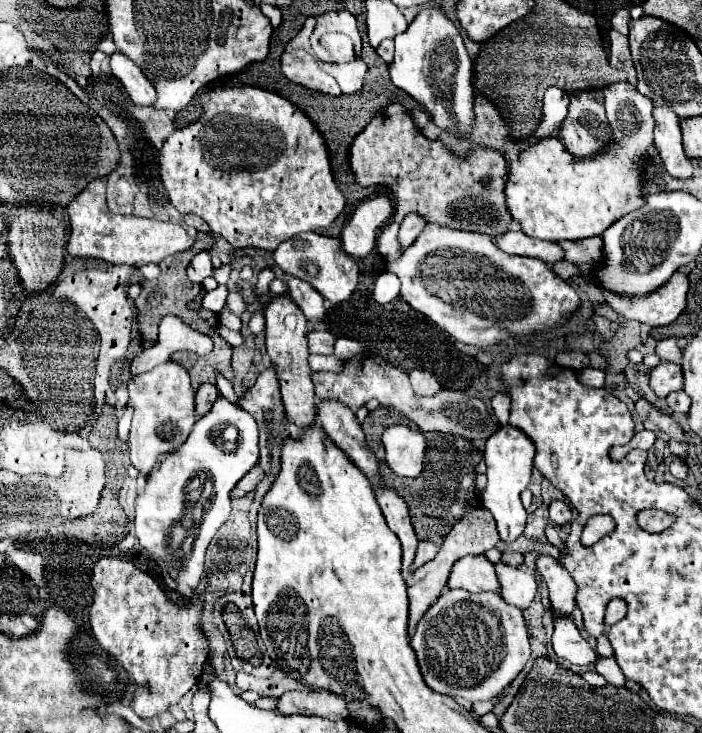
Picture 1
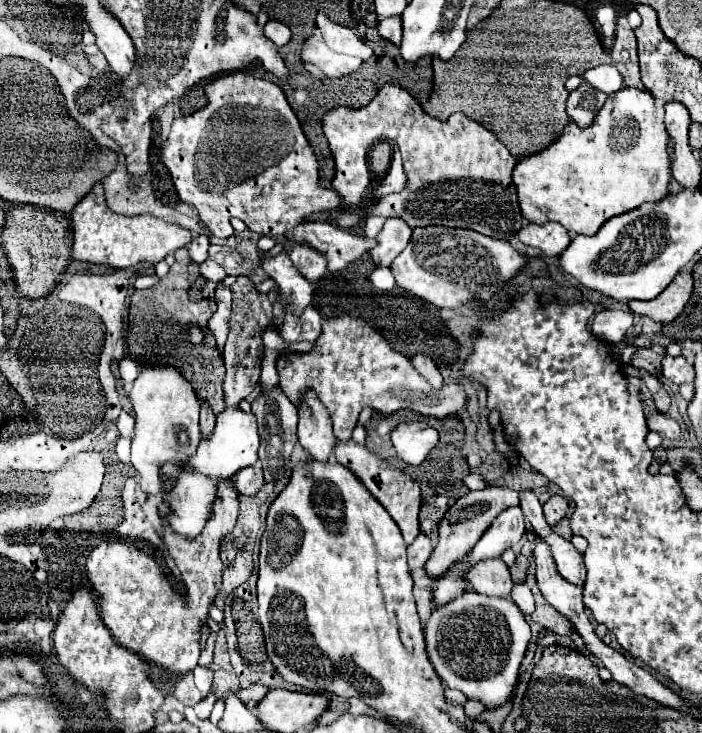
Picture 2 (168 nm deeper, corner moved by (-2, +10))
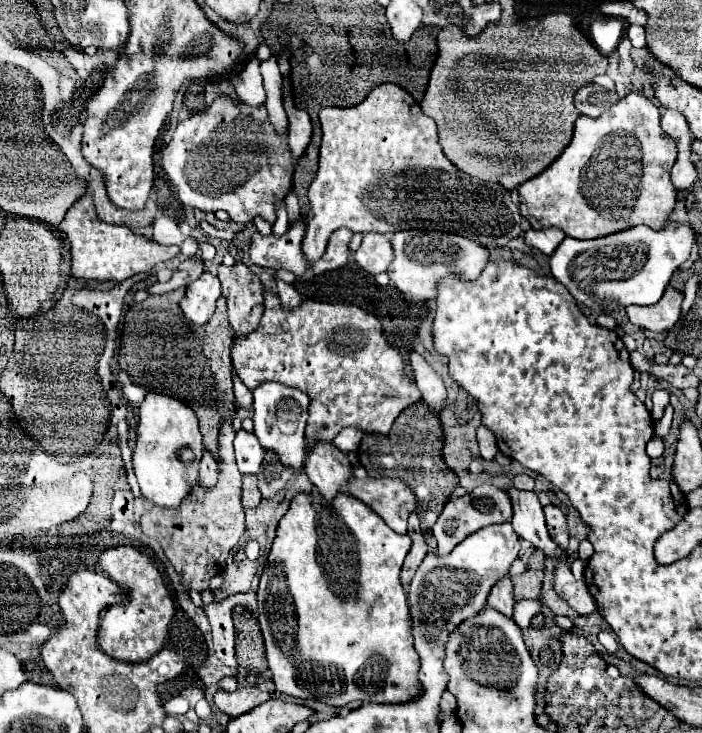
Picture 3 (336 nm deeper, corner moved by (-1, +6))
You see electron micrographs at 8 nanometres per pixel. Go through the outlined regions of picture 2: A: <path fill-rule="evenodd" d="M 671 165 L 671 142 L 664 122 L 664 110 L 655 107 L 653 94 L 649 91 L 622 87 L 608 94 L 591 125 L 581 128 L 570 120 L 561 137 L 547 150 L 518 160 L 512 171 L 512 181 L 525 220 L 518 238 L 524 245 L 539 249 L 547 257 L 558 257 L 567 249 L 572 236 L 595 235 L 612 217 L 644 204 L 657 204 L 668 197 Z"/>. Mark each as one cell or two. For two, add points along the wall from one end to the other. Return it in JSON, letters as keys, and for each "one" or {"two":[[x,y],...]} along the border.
{"A":{"two":[[525,222],[530,221],[540,224],[553,220],[558,222],[571,236]]}}

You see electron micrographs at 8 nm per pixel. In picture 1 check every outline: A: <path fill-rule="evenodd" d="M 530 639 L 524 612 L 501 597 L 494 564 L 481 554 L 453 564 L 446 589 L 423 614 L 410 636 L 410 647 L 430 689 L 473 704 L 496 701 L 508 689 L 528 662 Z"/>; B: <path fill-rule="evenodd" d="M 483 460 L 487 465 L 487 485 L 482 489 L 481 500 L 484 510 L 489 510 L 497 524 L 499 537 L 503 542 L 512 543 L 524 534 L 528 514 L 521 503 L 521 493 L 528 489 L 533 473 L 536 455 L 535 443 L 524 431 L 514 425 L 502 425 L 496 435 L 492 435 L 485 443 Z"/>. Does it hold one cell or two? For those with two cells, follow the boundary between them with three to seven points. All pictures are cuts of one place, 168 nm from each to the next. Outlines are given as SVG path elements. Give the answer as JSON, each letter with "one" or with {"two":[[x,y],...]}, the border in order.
{"A":{"two":[[446,589],[448,587],[457,587],[473,592],[483,590],[499,592]]},"B":"one"}

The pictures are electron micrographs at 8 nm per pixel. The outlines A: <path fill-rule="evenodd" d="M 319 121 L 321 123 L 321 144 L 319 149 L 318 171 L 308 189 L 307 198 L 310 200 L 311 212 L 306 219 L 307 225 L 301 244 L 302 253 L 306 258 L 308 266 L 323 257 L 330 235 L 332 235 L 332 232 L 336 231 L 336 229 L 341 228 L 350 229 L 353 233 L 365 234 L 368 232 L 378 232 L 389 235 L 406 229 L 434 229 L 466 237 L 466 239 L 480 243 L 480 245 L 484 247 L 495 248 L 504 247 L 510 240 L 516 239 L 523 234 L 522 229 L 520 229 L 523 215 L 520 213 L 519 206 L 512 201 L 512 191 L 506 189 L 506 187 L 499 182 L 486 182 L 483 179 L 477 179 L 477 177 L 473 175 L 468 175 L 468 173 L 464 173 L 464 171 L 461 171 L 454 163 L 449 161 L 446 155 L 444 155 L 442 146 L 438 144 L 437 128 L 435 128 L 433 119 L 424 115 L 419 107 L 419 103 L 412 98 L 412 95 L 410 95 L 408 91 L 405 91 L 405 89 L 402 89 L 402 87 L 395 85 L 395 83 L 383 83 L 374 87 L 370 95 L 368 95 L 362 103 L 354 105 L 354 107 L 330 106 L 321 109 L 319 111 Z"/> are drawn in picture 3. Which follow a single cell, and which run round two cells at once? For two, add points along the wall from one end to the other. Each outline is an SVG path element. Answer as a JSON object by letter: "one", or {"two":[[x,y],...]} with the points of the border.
{"A":"one"}

